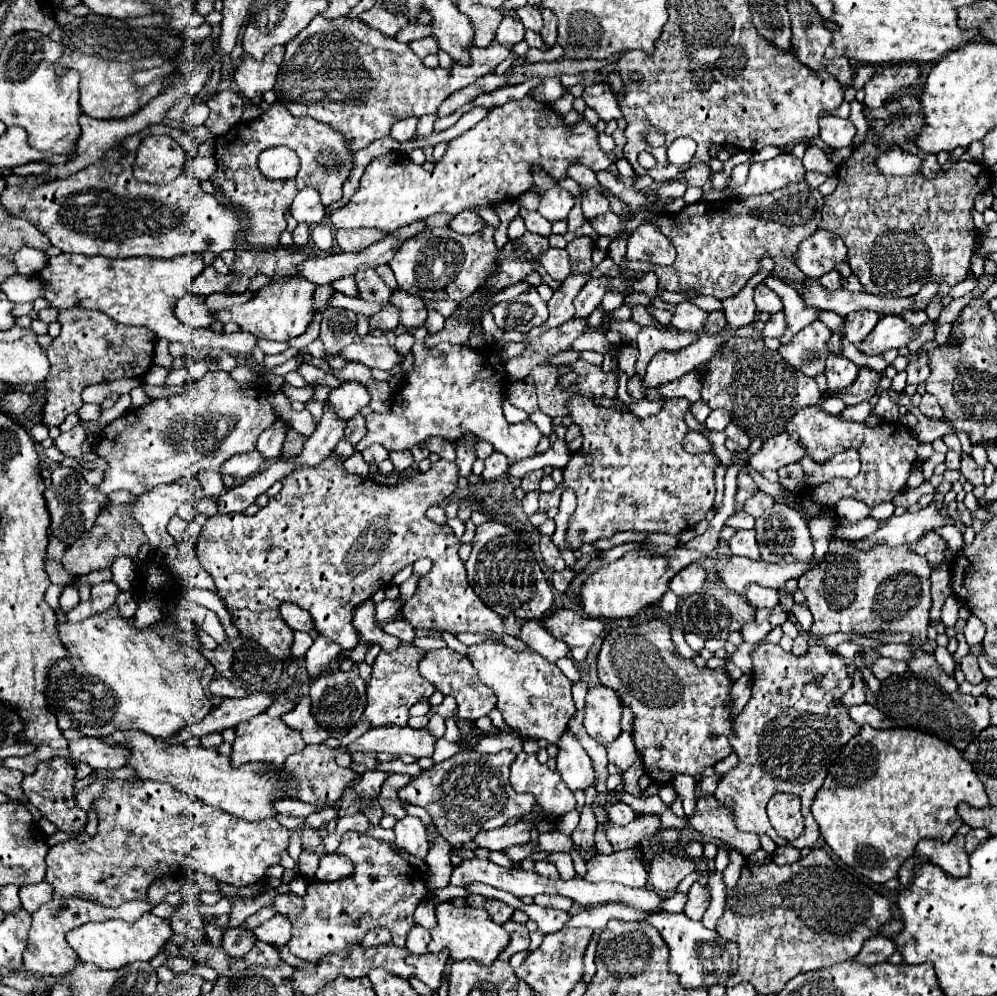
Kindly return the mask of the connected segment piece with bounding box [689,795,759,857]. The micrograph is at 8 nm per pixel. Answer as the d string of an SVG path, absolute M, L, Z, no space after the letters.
M713 795L701 797L697 801L697 813L689 821L691 827L703 833L705 837L719 839L721 843L729 845L729 849L737 849L745 857L759 849L757 835L739 831L735 827L735 817L731 815L731 809L725 807L725 803L717 803Z

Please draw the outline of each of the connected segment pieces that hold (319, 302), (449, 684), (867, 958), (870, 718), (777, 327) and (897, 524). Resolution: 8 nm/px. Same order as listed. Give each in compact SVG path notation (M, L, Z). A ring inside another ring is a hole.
M331 283L318 286L317 289L315 289L314 293L314 311L317 311L321 308L323 308L326 304L326 300L329 299L330 295L332 293L332 286Z
M435 649L435 651L427 651L421 661L419 661L419 675L423 675L429 683L433 683L437 687L437 691L441 691L443 695L451 695L457 701L457 715L461 719L469 719L475 721L483 715L489 715L489 711L496 707L497 698L493 695L493 691L489 687L485 687L483 683L479 683L479 677L475 675L475 669L471 667L471 661L465 655L459 655L453 649ZM459 691L459 697L457 693Z
M875 935L875 937L867 939L867 943L863 945L861 953L857 955L857 961L859 961L859 963L865 963L865 965L883 963L883 961L887 961L895 951L897 951L897 943L895 943L895 941L891 941L889 937L883 937L883 935Z
M863 703L863 705L859 705L859 707L851 707L851 709L849 709L849 717L851 717L859 727L865 725L865 723L869 723L869 725L875 727L875 729L889 729L889 727L893 727L891 719L887 719L877 707L873 707L873 705L869 705L869 703Z
M775 313L767 319L765 323L765 329L763 329L763 337L781 337L785 331L785 317L783 313Z
M931 501L925 509L917 513L903 513L899 517L891 517L885 527L879 527L871 537L865 537L861 541L855 541L863 549L871 549L875 543L885 543L889 547L897 545L911 545L915 543L923 533L933 531L937 527L946 524L943 515L937 511L937 503Z

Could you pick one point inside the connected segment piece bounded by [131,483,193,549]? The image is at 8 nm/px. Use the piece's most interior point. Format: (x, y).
(153, 510)

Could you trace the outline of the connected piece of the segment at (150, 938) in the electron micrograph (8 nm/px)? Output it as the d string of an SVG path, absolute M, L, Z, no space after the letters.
M145 913L135 923L111 919L103 923L81 925L67 933L67 943L73 947L73 951L81 961L95 963L103 970L113 970L133 961L151 961L171 939L171 935L173 935L171 925L165 919Z

